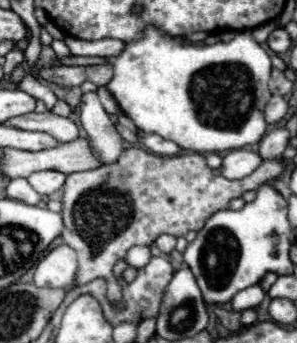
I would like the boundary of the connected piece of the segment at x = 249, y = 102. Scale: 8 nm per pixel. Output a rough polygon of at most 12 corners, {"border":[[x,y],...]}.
{"border":[[156,27],[108,59],[134,125],[186,151],[266,133],[270,55]]}

